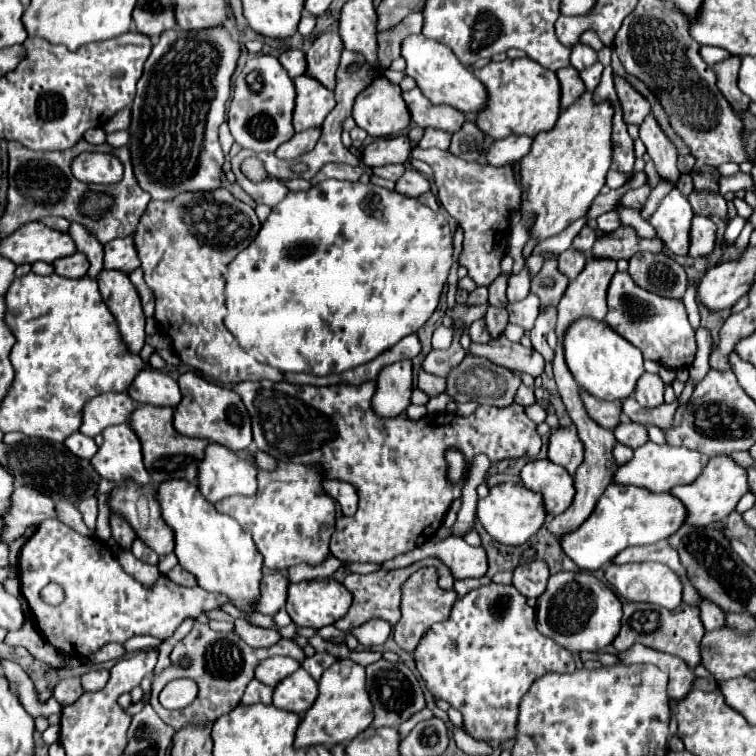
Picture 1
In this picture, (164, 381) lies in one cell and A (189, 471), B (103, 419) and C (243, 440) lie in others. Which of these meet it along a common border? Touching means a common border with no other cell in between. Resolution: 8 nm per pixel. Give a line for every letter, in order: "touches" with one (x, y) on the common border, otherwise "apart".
A: touches (156, 405)
B: touches (131, 397)
C: touches (180, 391)

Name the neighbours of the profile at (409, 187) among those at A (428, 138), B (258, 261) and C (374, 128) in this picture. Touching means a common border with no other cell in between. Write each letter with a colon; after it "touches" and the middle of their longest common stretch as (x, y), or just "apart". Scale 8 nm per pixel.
A: apart
B: touches (405, 195)
C: apart

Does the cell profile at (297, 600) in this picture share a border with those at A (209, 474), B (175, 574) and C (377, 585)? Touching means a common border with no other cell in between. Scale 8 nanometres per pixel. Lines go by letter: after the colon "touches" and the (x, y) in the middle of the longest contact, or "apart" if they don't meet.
A: apart
B: apart
C: touches (350, 604)

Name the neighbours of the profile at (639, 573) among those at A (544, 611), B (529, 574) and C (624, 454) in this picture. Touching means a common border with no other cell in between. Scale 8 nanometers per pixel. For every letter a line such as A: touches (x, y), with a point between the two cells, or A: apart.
A: touches (613, 590)
B: apart
C: apart

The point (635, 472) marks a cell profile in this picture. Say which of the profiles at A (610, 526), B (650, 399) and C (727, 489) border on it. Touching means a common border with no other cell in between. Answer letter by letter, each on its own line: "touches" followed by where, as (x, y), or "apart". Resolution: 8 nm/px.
A: touches (641, 487)
B: apart
C: touches (694, 480)

